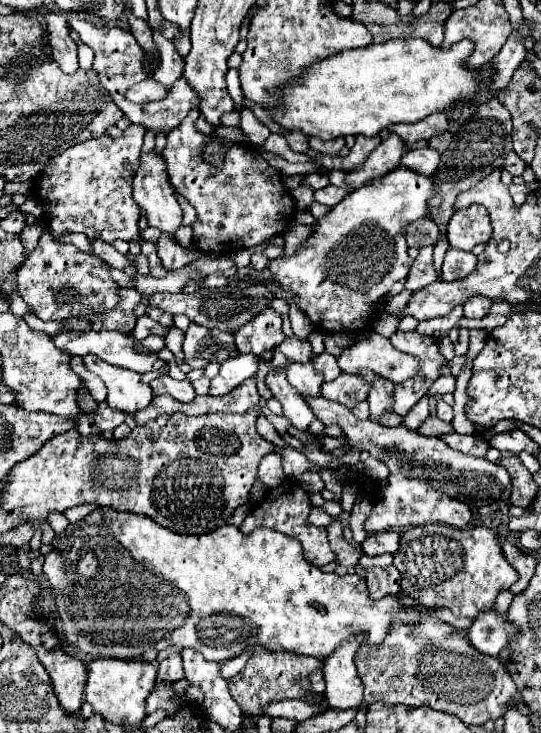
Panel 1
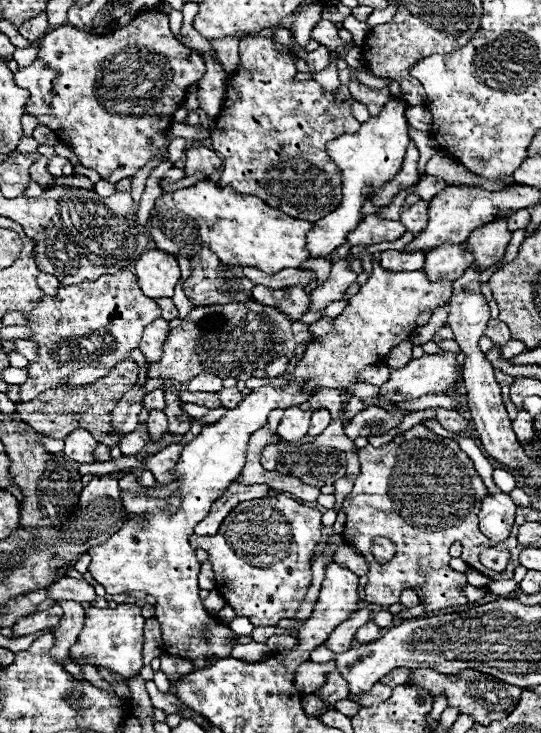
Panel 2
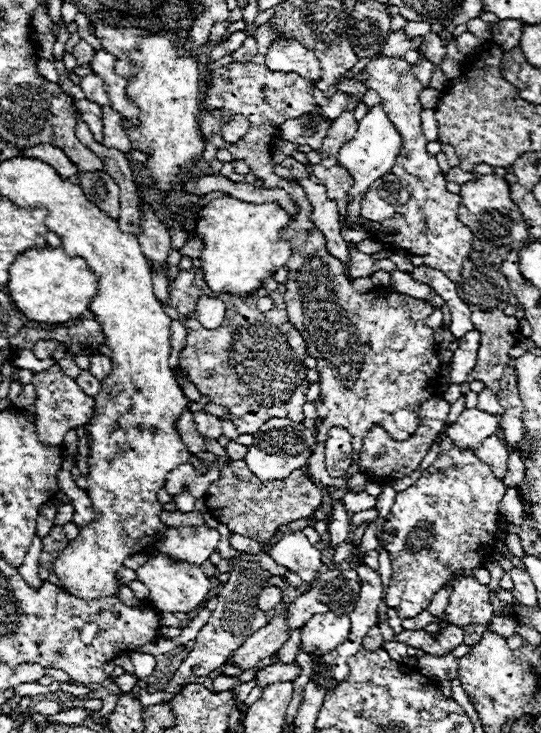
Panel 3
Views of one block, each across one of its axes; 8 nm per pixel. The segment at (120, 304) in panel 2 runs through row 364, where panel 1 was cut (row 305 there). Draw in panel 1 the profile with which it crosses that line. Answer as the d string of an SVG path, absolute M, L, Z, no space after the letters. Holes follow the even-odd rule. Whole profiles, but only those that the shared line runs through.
M50 232L40 236L36 250L18 270L18 294L40 320L64 320L106 312L120 300L116 288L118 284L110 278L106 262L94 254L80 252L74 244L54 240Z

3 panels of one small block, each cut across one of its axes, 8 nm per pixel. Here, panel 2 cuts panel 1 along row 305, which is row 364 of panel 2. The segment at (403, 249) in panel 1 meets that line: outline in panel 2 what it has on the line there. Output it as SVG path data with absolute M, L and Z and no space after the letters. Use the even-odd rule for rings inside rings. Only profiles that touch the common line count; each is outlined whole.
M370 256L370 262L372 276L368 282L348 300L344 312L334 318L332 330L320 336L316 342L308 344L286 386L260 386L252 390L252 394L248 394L236 408L230 408L224 418L206 426L190 444L184 446L174 468L174 480L180 482L180 486L170 494L180 496L180 508L170 512L170 496L154 498L150 494L134 496L130 492L122 492L120 496L124 510L128 512L128 520L124 520L124 526L106 542L88 550L92 556L88 570L92 572L94 580L106 588L108 594L142 590L156 598L154 616L160 622L166 652L170 656L192 660L196 670L206 668L206 660L212 656L228 658L232 644L226 644L224 640L234 636L234 632L204 612L202 600L198 596L200 562L196 560L196 550L192 550L188 538L194 534L196 524L208 514L212 502L218 500L226 492L228 484L232 484L240 474L240 468L244 466L246 444L252 432L260 430L266 424L268 414L276 408L298 406L316 412L316 408L310 406L310 398L316 390L330 388L350 394L348 386L358 384L356 376L364 368L380 364L394 346L412 334L420 312L434 312L452 296L452 282L446 278L432 282L424 270L386 272L374 256Z

